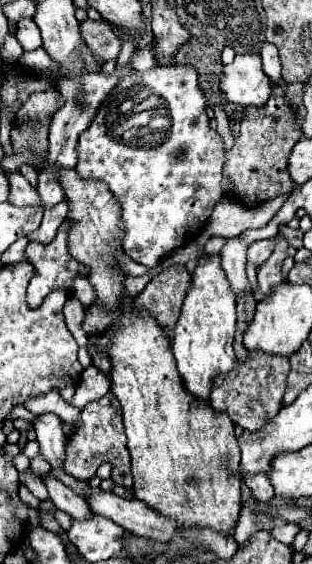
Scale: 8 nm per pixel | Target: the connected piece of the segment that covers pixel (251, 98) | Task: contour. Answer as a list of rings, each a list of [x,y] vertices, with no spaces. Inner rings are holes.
[[[239,54],[239,56],[235,56],[235,60],[231,64],[223,66],[219,86],[221,86],[221,90],[223,90],[223,94],[227,96],[229,102],[241,104],[241,106],[251,106],[251,104],[261,106],[261,104],[265,104],[269,100],[271,88],[273,88],[269,76],[263,72],[259,54]]]

